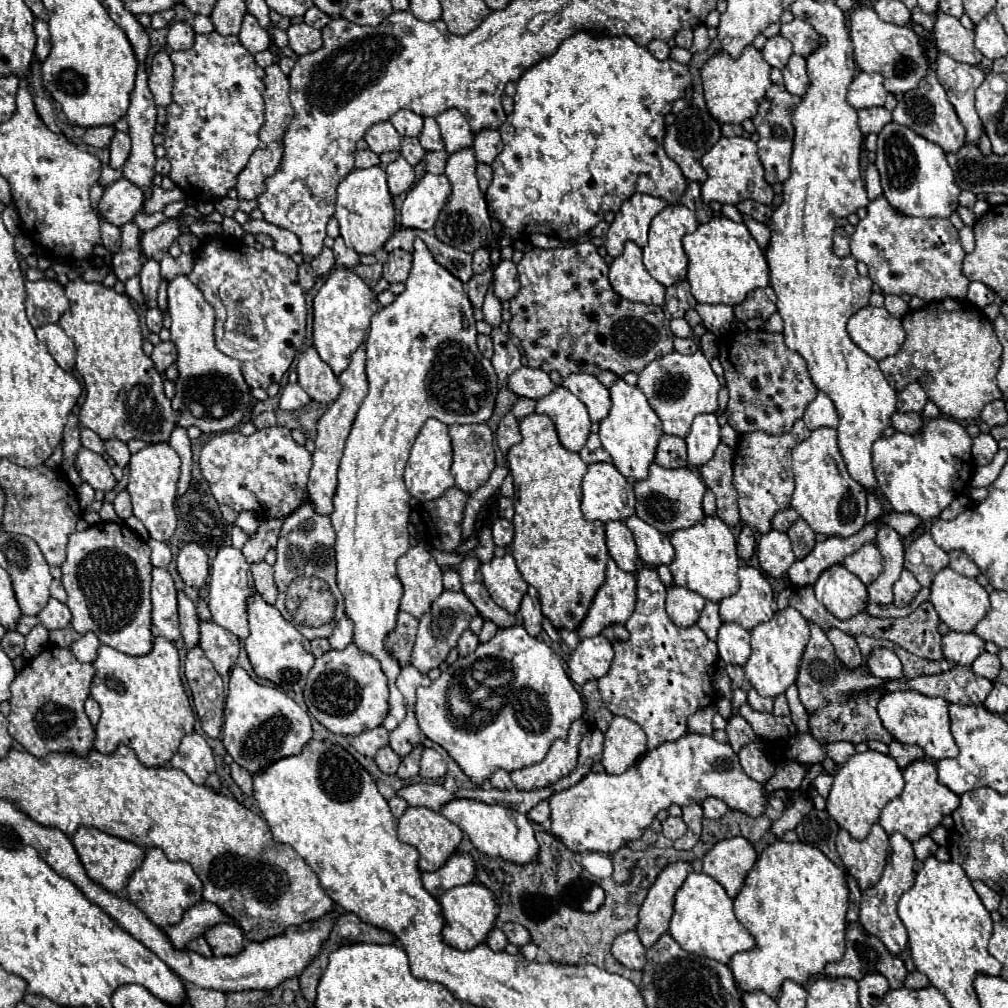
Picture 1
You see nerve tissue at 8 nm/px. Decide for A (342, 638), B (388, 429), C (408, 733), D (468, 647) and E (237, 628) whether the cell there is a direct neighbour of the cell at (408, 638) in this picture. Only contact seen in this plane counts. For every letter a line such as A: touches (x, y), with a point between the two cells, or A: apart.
A: apart
B: touches (384, 643)
C: apart
D: apart
E: apart

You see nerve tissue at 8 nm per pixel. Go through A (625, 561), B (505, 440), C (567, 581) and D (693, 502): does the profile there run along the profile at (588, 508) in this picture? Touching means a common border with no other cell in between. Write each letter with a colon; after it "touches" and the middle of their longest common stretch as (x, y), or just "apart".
A: touches (614, 520)
B: apart
C: touches (580, 501)
D: touches (635, 497)

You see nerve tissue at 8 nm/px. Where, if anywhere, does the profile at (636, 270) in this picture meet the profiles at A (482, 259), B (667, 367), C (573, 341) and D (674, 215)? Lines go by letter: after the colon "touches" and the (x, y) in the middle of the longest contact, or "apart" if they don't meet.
A: apart
B: apart
C: touches (627, 298)
D: touches (648, 271)

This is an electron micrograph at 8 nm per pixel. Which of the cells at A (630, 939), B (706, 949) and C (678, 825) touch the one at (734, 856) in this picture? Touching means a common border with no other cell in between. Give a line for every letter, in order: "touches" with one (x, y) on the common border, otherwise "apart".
A: apart
B: touches (719, 883)
C: apart

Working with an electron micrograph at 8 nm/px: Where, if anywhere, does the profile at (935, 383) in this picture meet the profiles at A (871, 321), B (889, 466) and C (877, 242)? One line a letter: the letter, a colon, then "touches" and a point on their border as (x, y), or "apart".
A: touches (900, 345)
B: touches (952, 418)
C: touches (945, 298)

